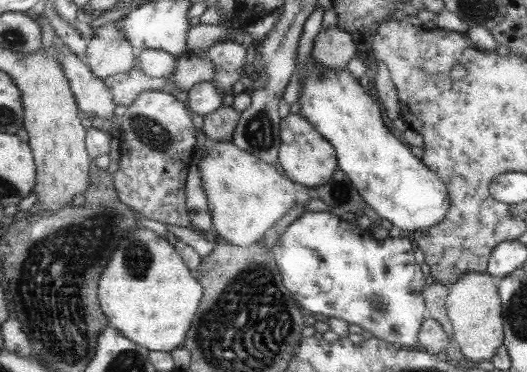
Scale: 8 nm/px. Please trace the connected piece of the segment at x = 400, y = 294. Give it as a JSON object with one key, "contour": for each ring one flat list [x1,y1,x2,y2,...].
{"contour":[[318,211,304,212,302,217,290,223,271,248,270,255,275,259,279,273,283,276,284,287,292,291,292,297,298,301,301,309,358,325,369,331,372,338,385,343,422,350,418,333,427,308,423,295,424,275,416,265,418,261,414,261,412,253,412,243,406,238,387,237,376,241,370,229,356,229,352,225,348,227,348,222,340,223,336,215]]}

